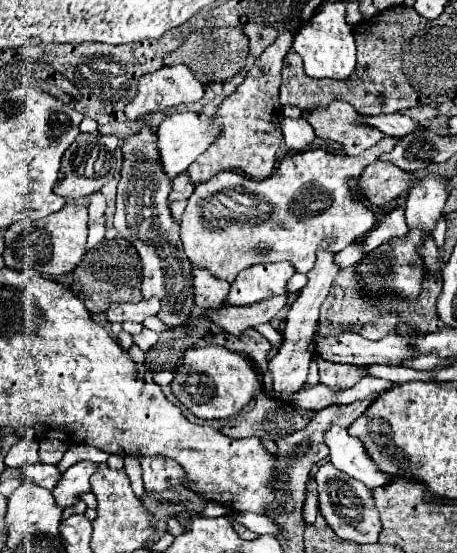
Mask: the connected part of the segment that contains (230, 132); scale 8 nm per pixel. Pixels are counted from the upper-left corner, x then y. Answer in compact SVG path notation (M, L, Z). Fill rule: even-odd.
M290 29L280 31L276 41L264 49L264 53L254 61L250 71L246 73L246 79L238 85L238 89L228 95L220 109L218 115L214 117L216 123L222 123L222 135L216 143L206 149L192 167L188 167L188 175L194 185L204 183L212 179L216 173L226 171L226 169L240 169L246 177L262 181L274 173L276 165L276 149L282 141L280 133L280 115L282 115L282 103L280 103L280 71L282 71L282 59L290 51L294 33Z

